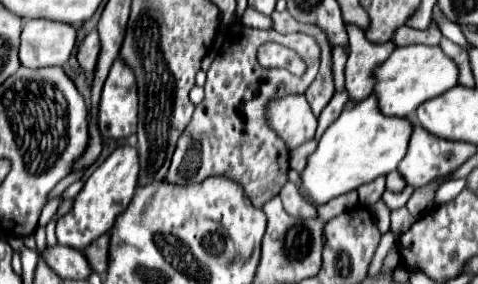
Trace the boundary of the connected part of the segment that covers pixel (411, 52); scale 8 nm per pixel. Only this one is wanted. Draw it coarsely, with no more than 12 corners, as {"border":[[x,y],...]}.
{"border":[[411,44],[373,70],[379,110],[409,118],[457,84],[439,46]]}

